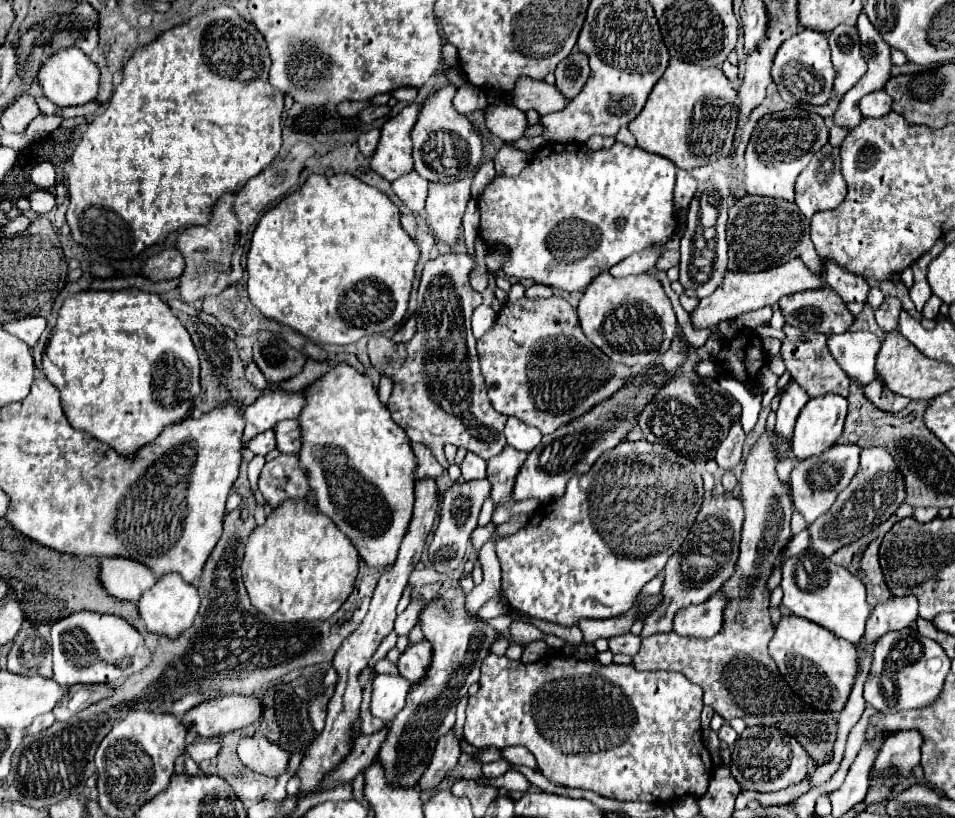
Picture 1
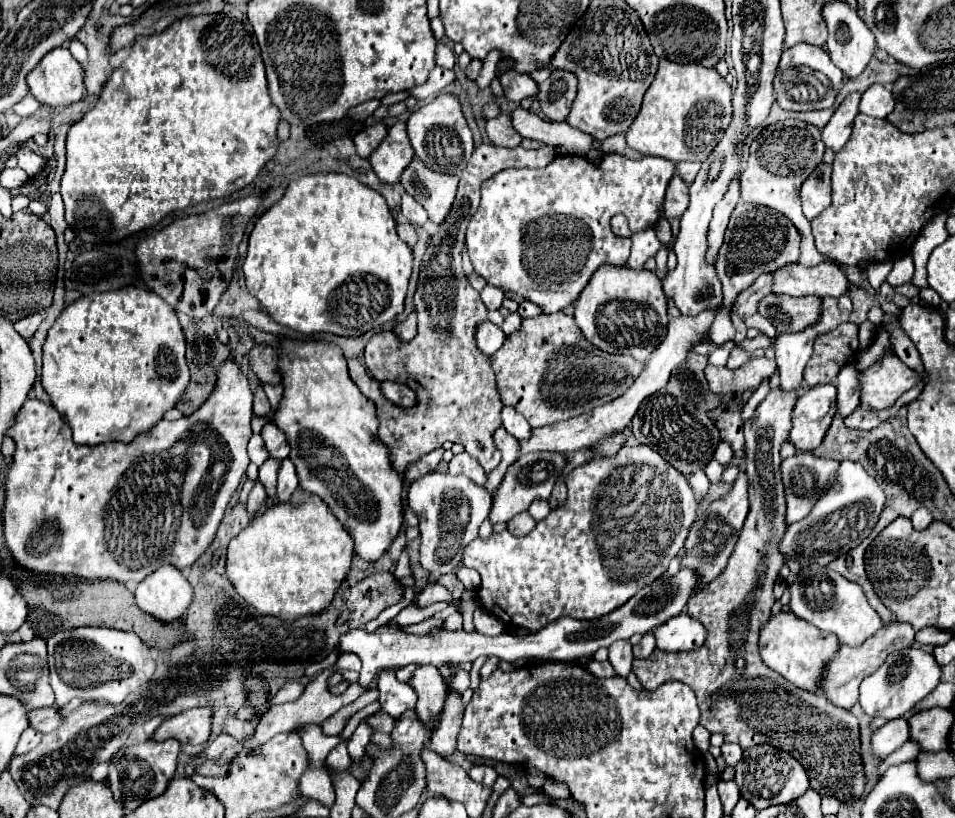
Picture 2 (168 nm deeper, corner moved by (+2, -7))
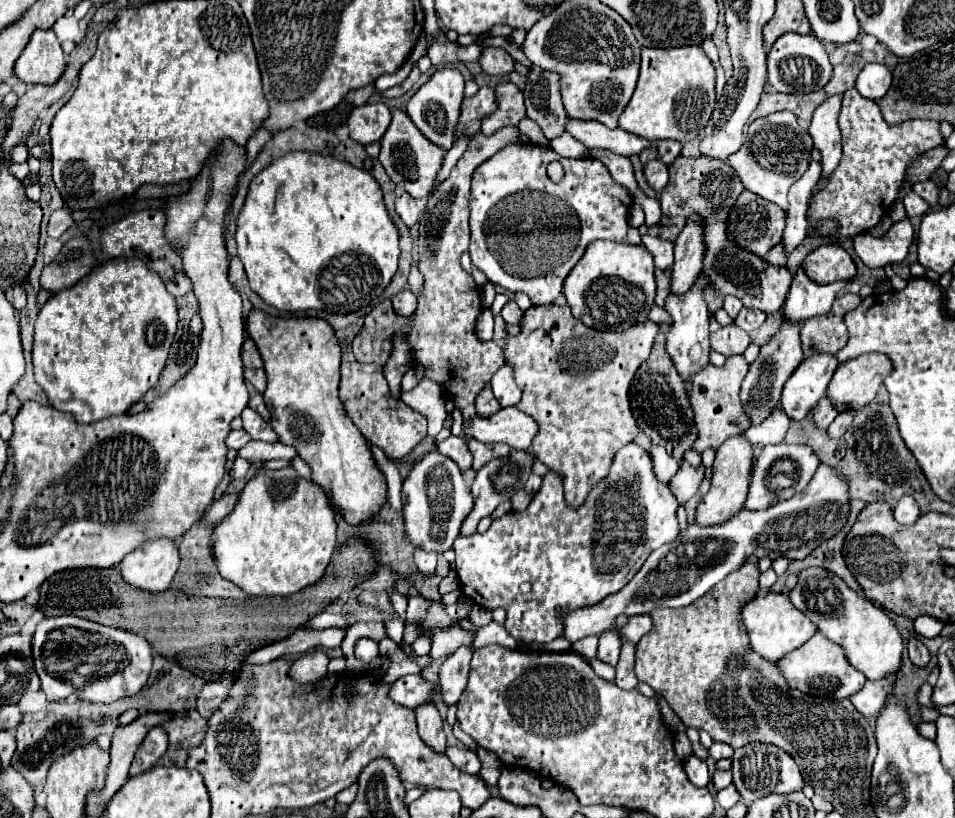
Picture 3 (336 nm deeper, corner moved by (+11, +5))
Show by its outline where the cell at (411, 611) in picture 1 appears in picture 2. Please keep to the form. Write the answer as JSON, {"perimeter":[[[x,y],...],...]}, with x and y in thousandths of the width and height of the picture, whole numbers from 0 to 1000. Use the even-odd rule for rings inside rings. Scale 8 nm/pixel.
{"perimeter":[[[448,713],[442,720],[440,730],[438,730],[438,742],[446,742],[446,740],[452,740],[452,737],[459,737],[459,735],[471,737],[475,732],[473,732],[473,725],[465,715],[461,715],[461,713]]]}

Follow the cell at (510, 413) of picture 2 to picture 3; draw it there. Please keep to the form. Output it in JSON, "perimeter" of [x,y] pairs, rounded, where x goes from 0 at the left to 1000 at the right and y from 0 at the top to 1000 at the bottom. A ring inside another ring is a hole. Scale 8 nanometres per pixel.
{"perimeter":[[[527,446],[514,463],[514,476],[525,498],[537,498],[546,488],[546,476],[537,463],[535,446]]]}

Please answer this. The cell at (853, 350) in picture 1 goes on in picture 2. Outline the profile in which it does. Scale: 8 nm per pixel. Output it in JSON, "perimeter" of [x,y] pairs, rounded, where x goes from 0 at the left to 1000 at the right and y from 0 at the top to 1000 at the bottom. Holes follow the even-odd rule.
{"perimeter":[[[894,439],[890,441],[890,446],[882,449],[882,454],[877,456],[875,498],[877,498],[880,510],[888,510],[898,498],[898,458],[901,454],[896,454]]]}

